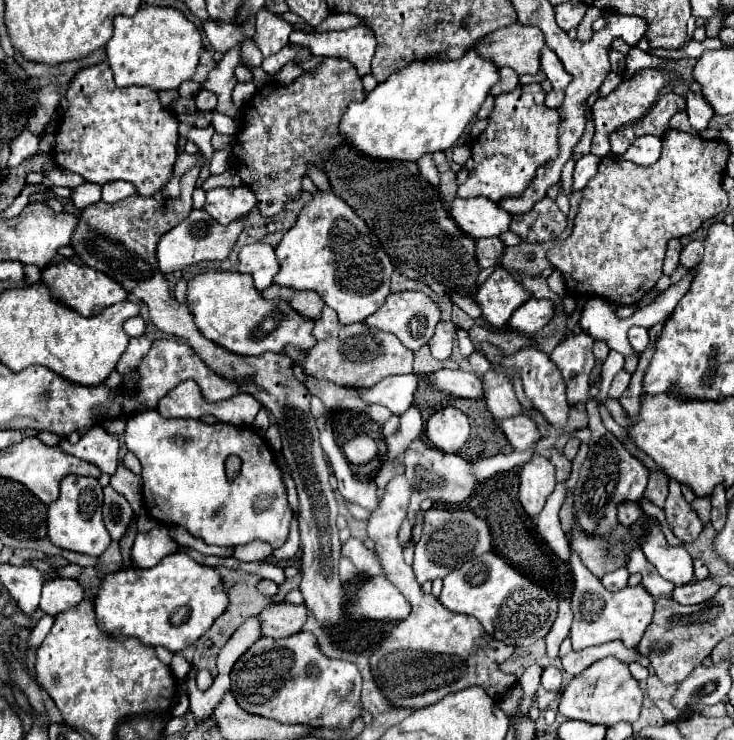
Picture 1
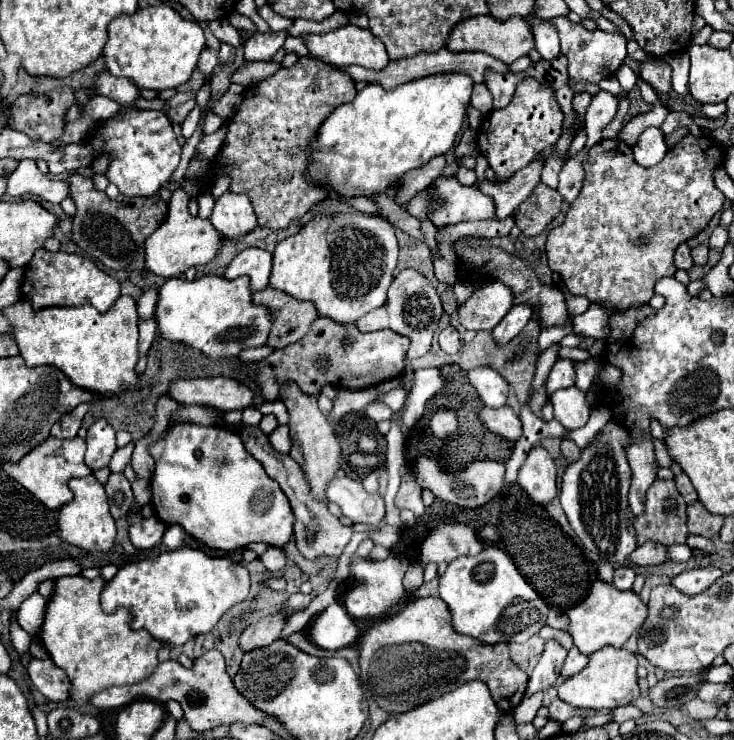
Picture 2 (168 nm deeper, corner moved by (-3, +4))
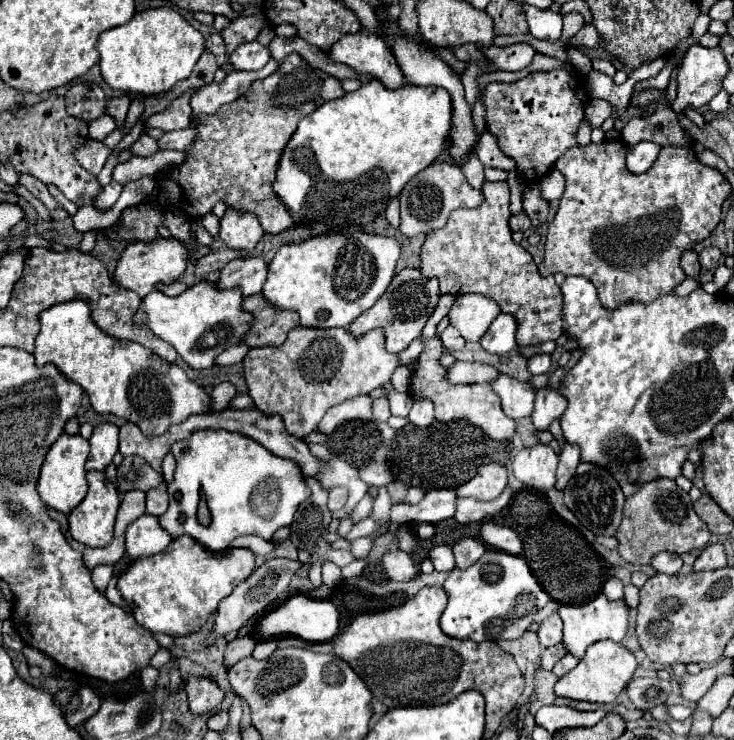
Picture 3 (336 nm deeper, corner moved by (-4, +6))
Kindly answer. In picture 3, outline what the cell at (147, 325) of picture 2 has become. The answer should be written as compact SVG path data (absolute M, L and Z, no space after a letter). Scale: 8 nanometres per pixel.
M157 237L153 243L133 243L131 247L127 247L121 253L121 259L117 261L113 281L119 287L135 291L139 297L145 297L159 283L165 283L165 285L175 283L179 275L185 271L185 267L187 267L187 255L181 241Z

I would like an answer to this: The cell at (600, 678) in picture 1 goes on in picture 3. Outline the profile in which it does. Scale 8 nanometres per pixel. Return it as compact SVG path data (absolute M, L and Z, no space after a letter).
M599 641L587 649L587 653L579 659L575 669L559 677L559 681L555 683L555 695L575 701L589 701L589 703L613 703L615 697L633 679L635 669L637 669L637 661L629 649L625 649L621 643Z

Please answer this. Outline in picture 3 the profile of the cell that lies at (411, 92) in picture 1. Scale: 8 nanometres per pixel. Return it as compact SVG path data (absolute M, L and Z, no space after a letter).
M367 81L357 91L323 103L309 113L309 117L299 121L277 163L273 191L279 195L295 223L309 227L311 237L341 233L353 225L371 225L375 217L385 215L387 201L395 199L413 175L429 167L439 157L449 131L451 99L445 89L405 85L389 91L379 81Z

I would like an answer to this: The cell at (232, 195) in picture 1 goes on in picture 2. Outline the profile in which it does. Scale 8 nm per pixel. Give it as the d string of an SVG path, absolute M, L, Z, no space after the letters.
M226 191L216 201L210 221L214 229L228 239L238 239L258 225L248 197L244 193L232 193L232 191Z

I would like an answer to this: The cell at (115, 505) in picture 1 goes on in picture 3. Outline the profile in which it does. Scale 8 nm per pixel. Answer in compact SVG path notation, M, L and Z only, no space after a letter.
M129 455L117 467L117 481L119 495L123 495L133 489L141 489L144 492L155 489L161 484L163 477L139 455Z

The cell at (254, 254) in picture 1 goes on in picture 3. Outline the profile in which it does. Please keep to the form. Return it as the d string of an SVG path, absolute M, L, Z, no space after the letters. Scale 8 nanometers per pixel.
M259 257L235 259L221 269L221 275L215 287L219 289L239 287L243 297L249 297L249 295L261 293L265 279L267 279L267 263L263 259Z

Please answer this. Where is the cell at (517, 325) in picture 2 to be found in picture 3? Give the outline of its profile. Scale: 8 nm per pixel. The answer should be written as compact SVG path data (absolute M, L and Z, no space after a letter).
M497 315L495 321L491 323L491 327L487 329L487 333L481 337L481 347L489 353L497 353L497 355L503 355L511 349L517 347L515 343L515 329L517 329L517 323L513 321L511 315Z

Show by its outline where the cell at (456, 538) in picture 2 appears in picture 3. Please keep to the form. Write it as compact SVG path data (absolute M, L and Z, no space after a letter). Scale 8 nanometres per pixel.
M461 539L457 545L453 545L453 553L455 553L455 567L465 569L477 563L477 559L485 553L485 547L477 539Z

